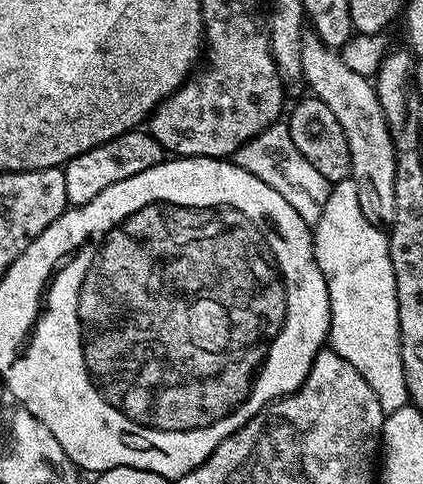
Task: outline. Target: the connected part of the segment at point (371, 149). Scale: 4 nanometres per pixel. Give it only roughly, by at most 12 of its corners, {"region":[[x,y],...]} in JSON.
{"region":[[304,31],[310,95],[345,130],[350,179],[395,213],[393,138],[374,83]]}

